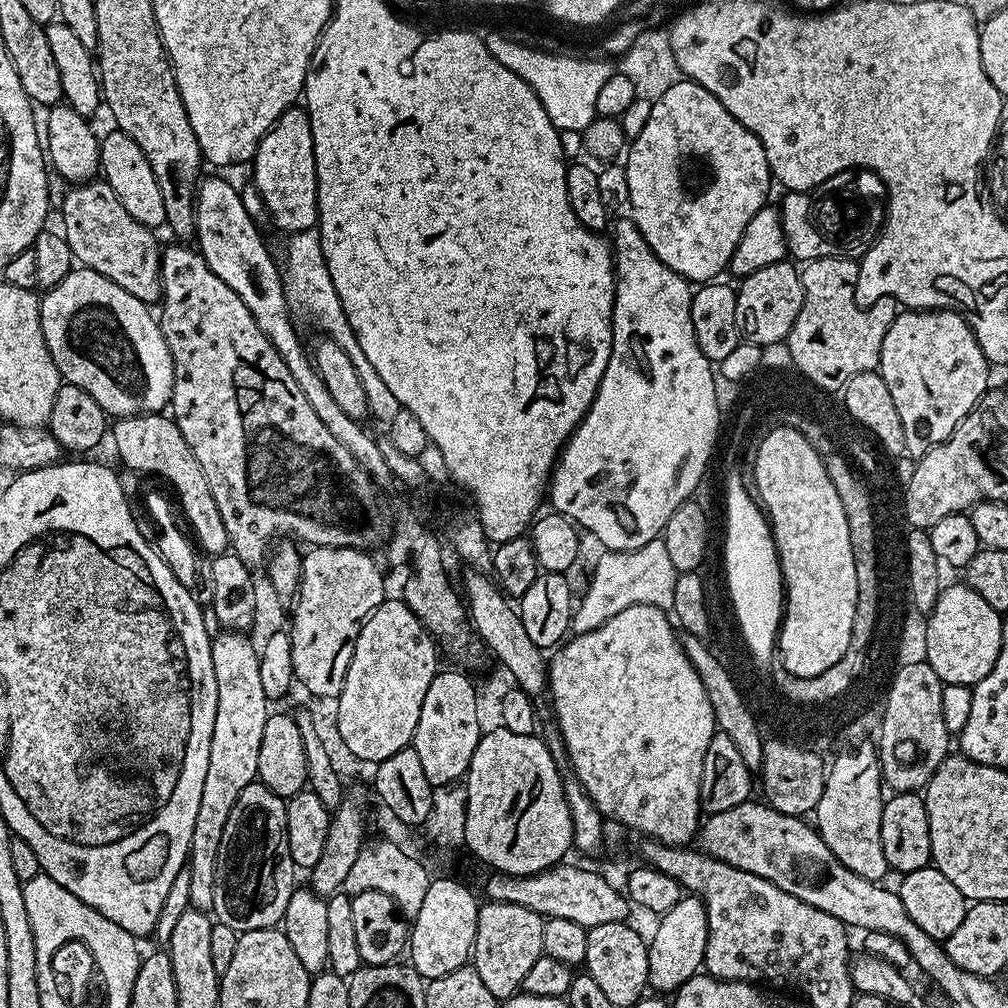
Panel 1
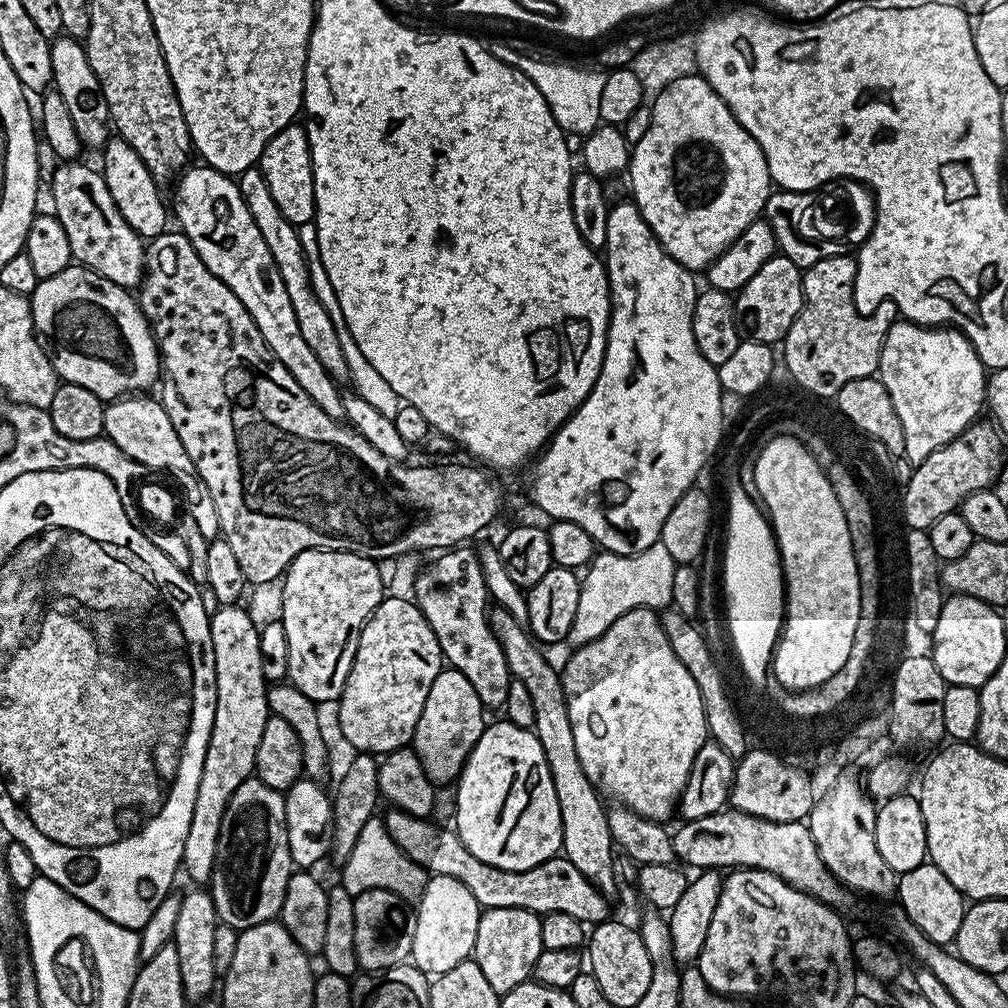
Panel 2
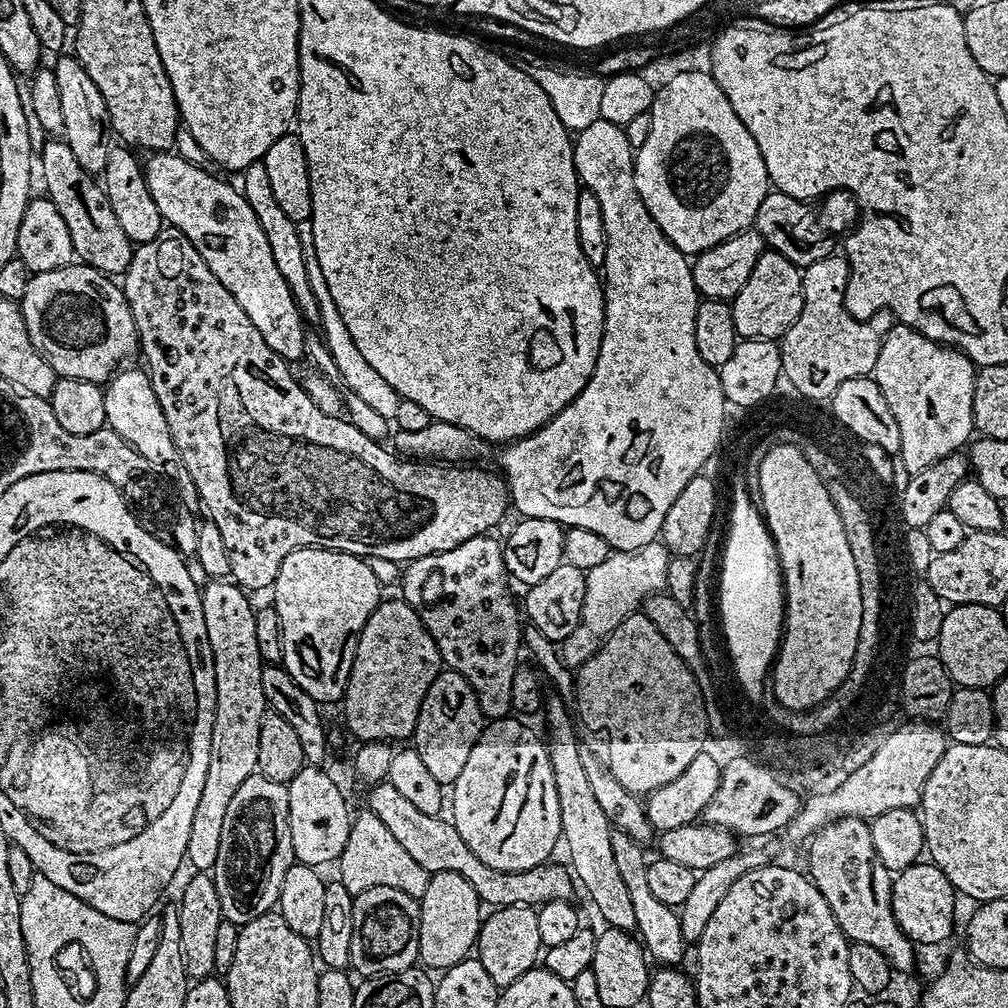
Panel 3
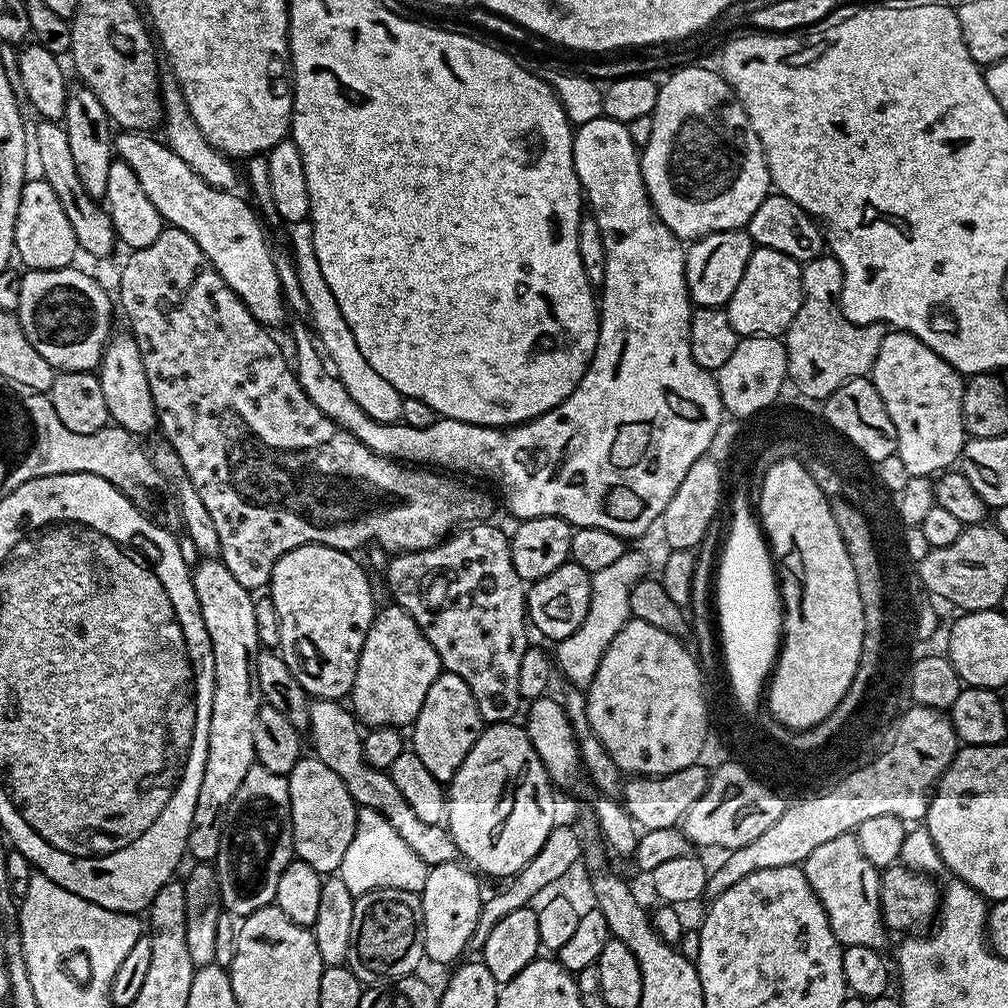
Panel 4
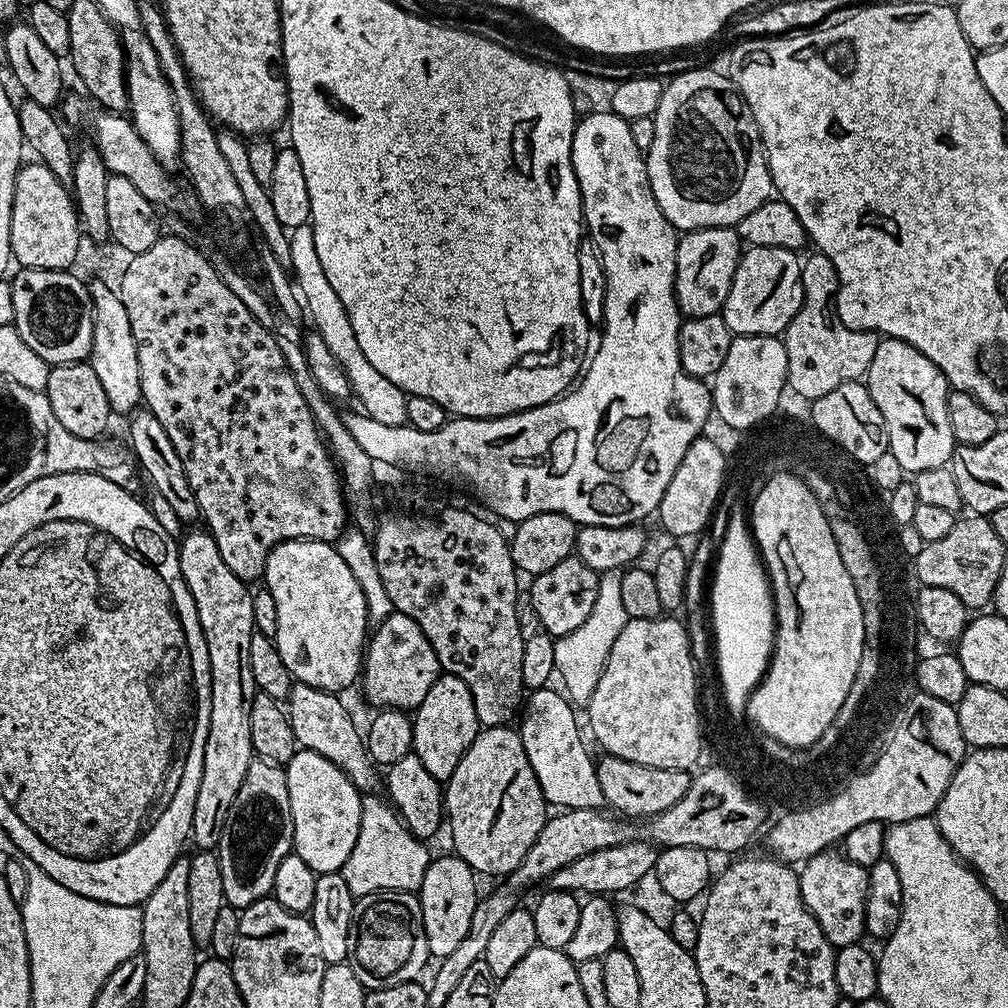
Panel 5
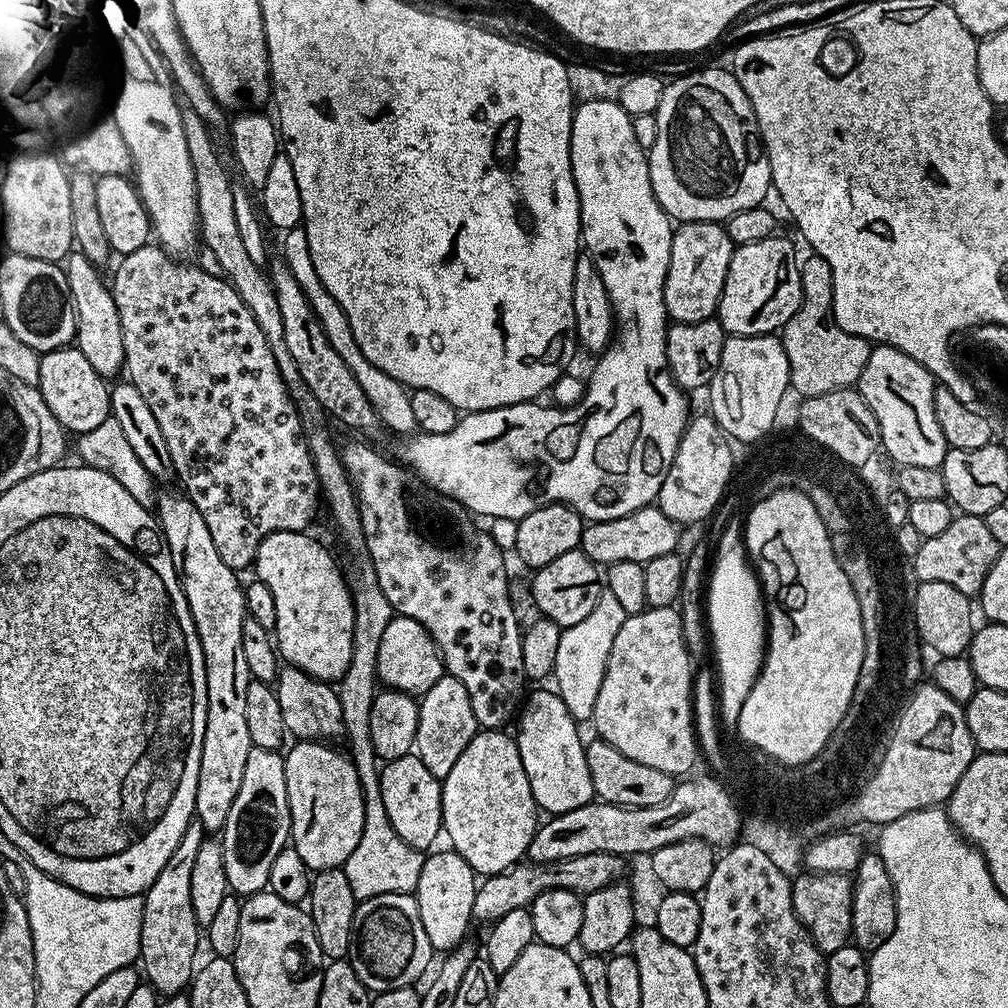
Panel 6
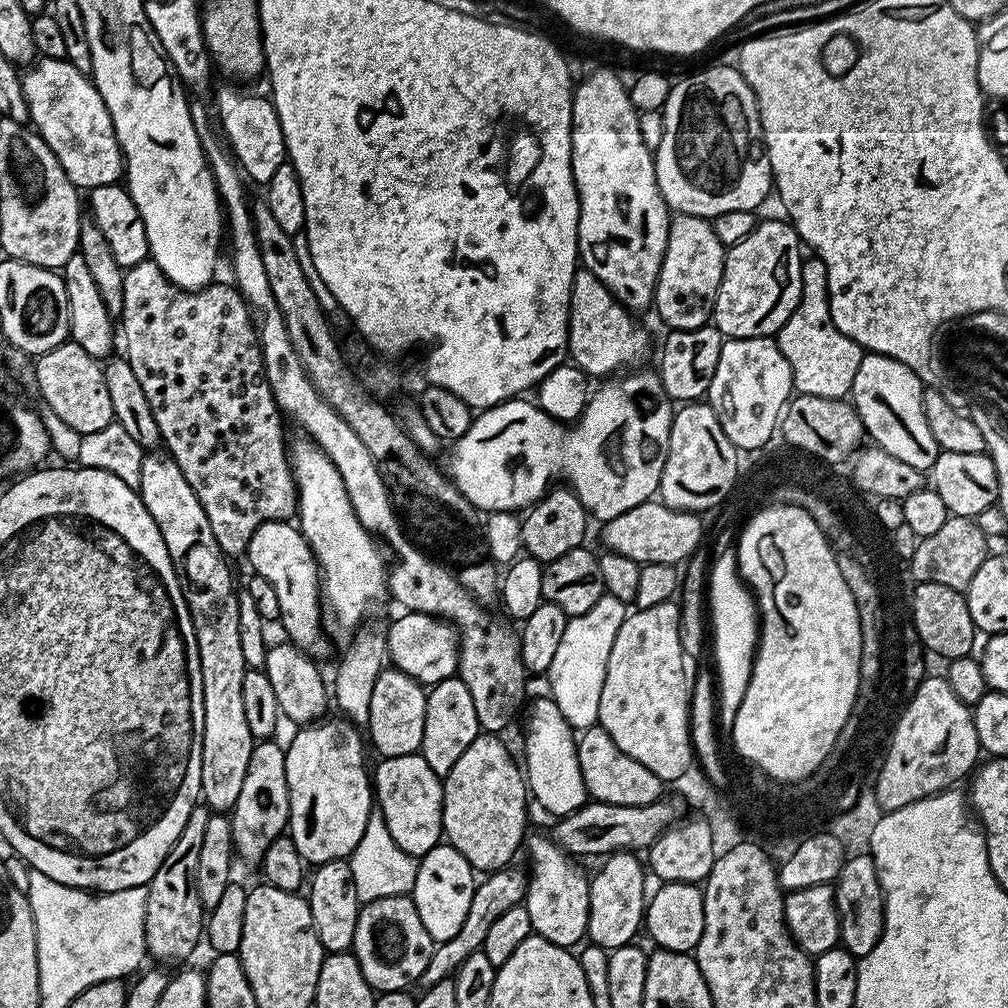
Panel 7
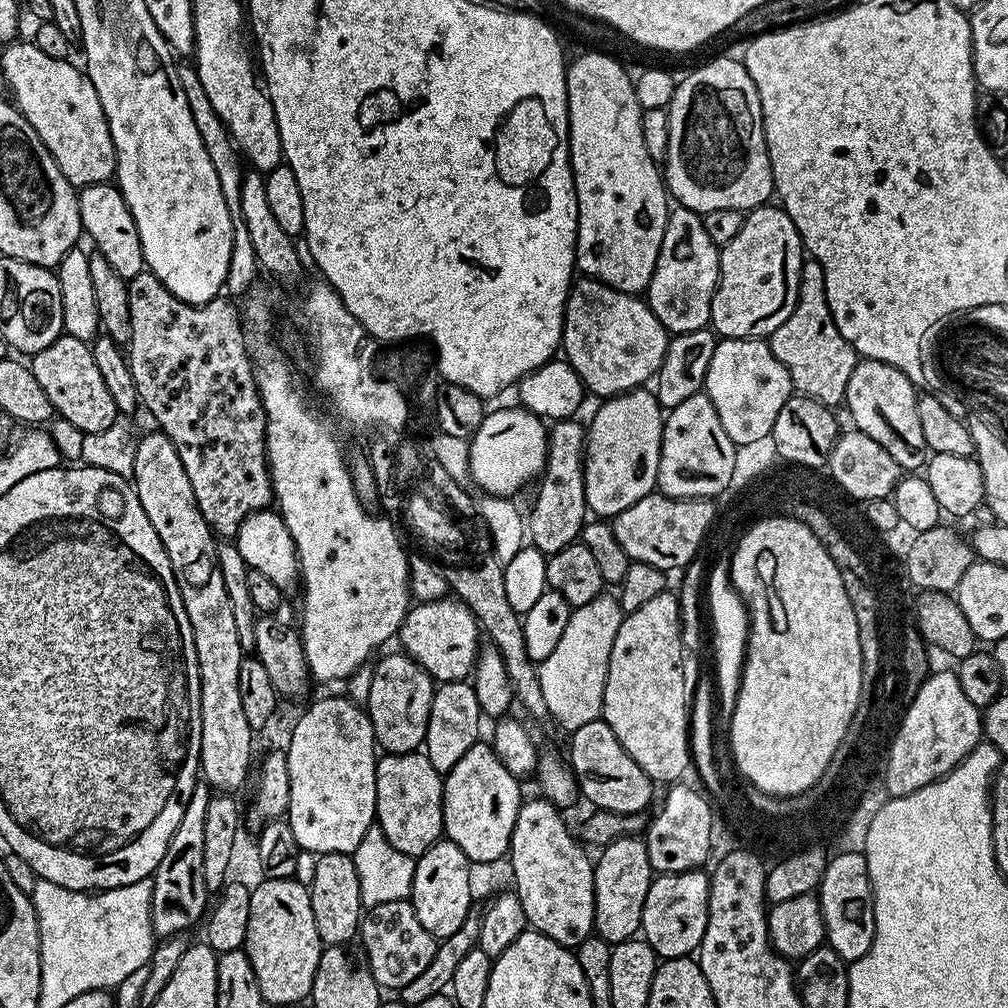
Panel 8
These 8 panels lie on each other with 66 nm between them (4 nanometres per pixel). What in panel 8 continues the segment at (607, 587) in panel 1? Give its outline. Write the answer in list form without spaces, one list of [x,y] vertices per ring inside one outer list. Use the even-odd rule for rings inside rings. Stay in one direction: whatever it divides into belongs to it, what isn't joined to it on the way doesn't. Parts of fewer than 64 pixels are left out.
[[[598,595],[590,602],[573,608],[558,647],[550,654],[550,658],[538,664],[542,698],[546,698],[552,720],[560,723],[569,733],[578,730],[578,726],[586,726],[586,722],[601,719],[604,711],[604,687],[610,650],[614,646],[618,626],[626,615],[620,608],[619,599],[615,595],[608,595]]]

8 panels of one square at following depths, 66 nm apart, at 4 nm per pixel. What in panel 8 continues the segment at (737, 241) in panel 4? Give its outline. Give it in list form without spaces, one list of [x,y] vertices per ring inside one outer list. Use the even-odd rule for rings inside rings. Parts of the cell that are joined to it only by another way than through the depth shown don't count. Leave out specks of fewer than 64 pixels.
[[[673,207],[668,214],[658,262],[646,289],[646,303],[670,334],[702,330],[712,322],[712,299],[720,277],[720,248],[710,242],[701,213]]]

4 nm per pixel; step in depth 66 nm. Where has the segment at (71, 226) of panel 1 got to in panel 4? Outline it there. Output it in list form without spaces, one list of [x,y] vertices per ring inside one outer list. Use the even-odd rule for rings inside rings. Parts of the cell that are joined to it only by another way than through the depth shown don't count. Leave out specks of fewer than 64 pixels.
[[[41,119],[34,136],[34,160],[40,163],[39,175],[58,194],[58,202],[62,202],[62,210],[66,210],[66,218],[70,218],[70,226],[74,226],[76,243],[81,253],[89,252],[92,256],[108,256],[112,247],[117,247],[116,231],[112,219],[102,207],[101,201],[86,194],[86,186],[78,182],[78,174],[74,170],[74,157],[70,154],[70,142],[66,138],[63,123]]]

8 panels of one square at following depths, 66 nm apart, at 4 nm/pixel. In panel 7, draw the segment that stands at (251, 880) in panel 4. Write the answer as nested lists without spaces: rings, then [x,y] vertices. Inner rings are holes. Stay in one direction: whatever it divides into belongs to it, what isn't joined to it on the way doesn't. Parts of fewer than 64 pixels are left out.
[[[275,739],[262,740],[252,745],[250,766],[246,766],[246,782],[242,782],[242,790],[238,793],[238,802],[230,813],[232,822],[232,846],[237,857],[240,856],[248,864],[259,865],[264,855],[270,850],[270,842],[274,842],[287,829],[290,798],[286,786],[285,749],[276,745]]]

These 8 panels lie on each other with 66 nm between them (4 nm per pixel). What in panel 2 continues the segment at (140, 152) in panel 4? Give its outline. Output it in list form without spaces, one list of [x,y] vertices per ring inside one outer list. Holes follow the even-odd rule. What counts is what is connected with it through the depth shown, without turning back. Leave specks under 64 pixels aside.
[[[189,166],[180,173],[175,181],[176,208],[174,204],[174,220],[179,231],[184,233],[192,243],[198,258],[221,280],[246,306],[250,318],[254,318],[254,326],[258,326],[258,334],[266,338],[266,346],[294,374],[294,382],[310,394],[312,401],[327,416],[343,421],[346,414],[345,397],[340,397],[341,385],[333,380],[331,374],[318,362],[314,350],[306,346],[302,339],[302,330],[298,330],[298,318],[294,314],[294,305],[290,303],[290,294],[286,294],[286,282],[282,282],[282,274],[278,274],[278,266],[274,266],[274,258],[270,258],[270,250],[262,239],[262,234],[250,218],[250,210],[246,210],[246,202],[242,202],[240,185],[233,177],[222,174],[207,166]]]

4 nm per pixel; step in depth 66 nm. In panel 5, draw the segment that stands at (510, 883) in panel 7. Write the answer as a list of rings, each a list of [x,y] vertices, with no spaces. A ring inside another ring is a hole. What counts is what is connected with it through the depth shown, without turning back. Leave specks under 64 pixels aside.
[[[634,838],[622,844],[606,846],[606,850],[594,850],[590,854],[567,864],[562,870],[556,871],[548,881],[553,891],[571,891],[578,894],[591,894],[594,896],[608,896],[612,892],[632,890],[640,878],[647,872],[653,871],[658,855],[657,845],[643,839]]]

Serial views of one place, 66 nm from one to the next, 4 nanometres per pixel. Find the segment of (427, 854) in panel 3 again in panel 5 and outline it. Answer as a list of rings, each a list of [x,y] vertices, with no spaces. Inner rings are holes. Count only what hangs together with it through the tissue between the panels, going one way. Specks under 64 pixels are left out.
[[[293,683],[286,701],[288,721],[294,730],[297,745],[303,751],[322,754],[322,758],[330,758],[350,782],[362,794],[372,794],[381,787],[382,776],[378,773],[377,765],[372,763],[372,755],[368,753],[368,745],[362,735],[362,728],[352,721],[346,705],[340,701],[341,697],[334,692],[327,692],[309,684]]]

